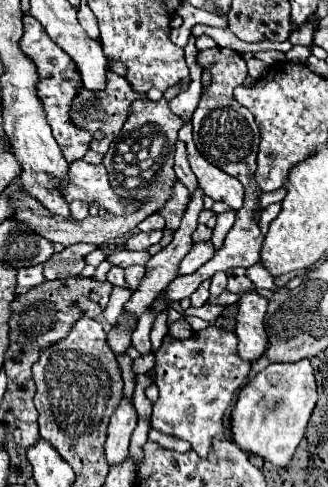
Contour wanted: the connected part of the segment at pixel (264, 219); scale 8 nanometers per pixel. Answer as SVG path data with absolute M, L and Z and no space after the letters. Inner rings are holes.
M273 203L262 211L259 221L259 227L264 236L268 232L270 223L278 216L280 211L281 203Z

